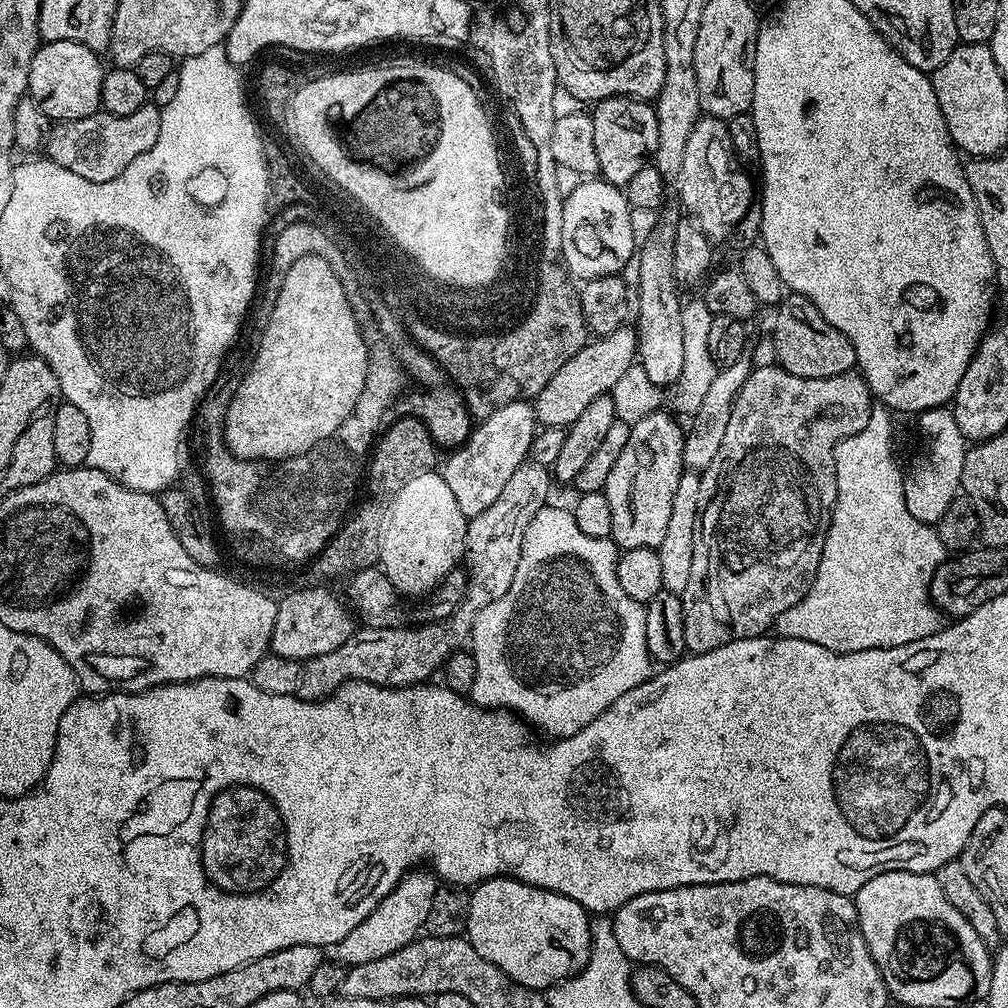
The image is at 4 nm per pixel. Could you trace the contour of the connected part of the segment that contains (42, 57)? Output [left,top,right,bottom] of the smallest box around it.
[27,42,105,121]

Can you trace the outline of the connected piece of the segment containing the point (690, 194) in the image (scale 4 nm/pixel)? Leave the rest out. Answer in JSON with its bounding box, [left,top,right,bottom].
[674,115,753,242]

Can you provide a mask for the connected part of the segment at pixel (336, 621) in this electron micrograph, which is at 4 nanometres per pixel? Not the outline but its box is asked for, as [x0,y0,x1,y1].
[270,586,354,661]

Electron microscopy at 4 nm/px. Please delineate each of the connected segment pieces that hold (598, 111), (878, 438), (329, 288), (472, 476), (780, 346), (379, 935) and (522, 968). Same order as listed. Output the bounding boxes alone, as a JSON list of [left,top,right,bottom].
[[590,96,658,186],[774,407,946,652],[228,256,370,458],[442,398,538,518],[770,295,856,378],[331,868,437,966],[466,876,592,990]]

